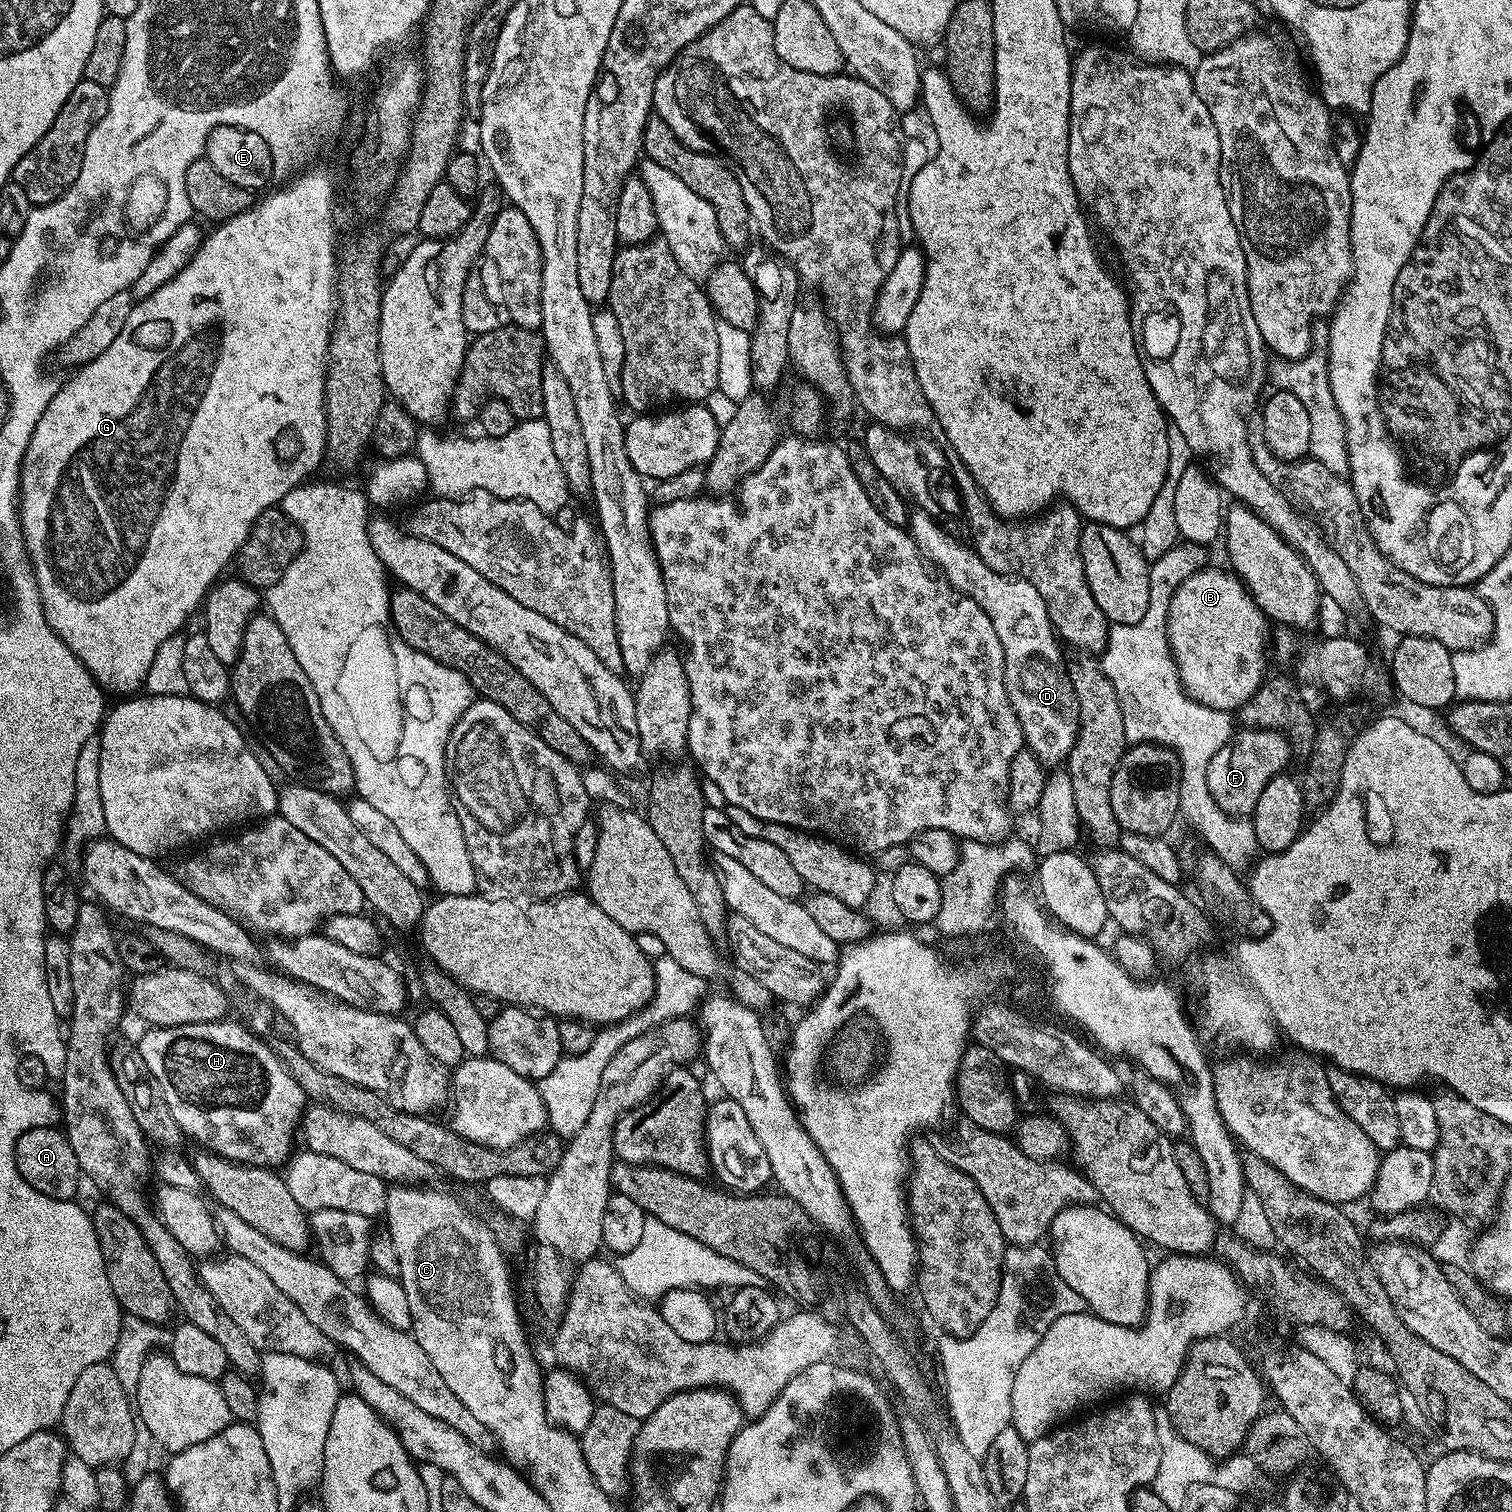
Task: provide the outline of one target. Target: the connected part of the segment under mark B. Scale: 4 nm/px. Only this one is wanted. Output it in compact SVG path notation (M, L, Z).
M1205 566L1190 574L1174 591L1174 598L1170 598L1168 638L1185 692L1200 704L1231 713L1240 709L1266 679L1264 667L1270 664L1266 651L1270 644L1270 621L1248 592L1248 585L1235 572L1224 568Z

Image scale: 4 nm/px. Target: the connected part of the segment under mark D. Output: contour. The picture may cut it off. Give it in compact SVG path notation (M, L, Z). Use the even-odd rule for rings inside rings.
M913 511L907 527L914 546L918 546L921 558L947 580L954 591L970 597L986 610L986 618L994 622L998 642L1002 642L1006 694L1022 726L1027 751L1034 753L1046 766L1063 765L1080 729L1080 711L1070 686L1066 656L1060 653L1061 645L1042 594L1038 594L1023 576L1003 576L990 570L975 548L965 541L964 545L955 540L940 524L943 523L935 516Z

